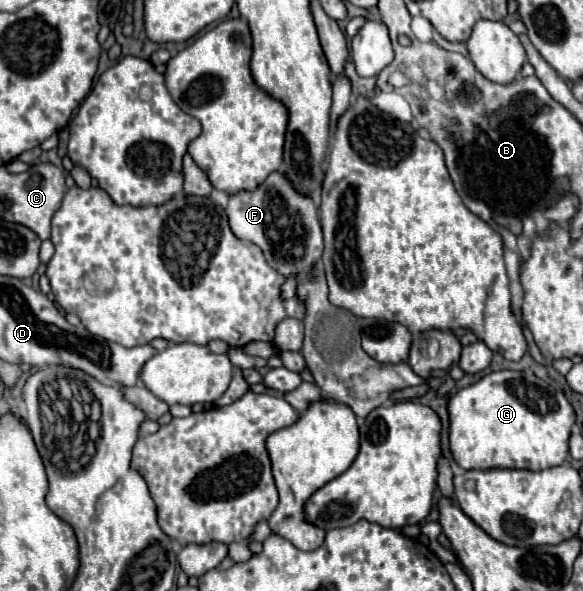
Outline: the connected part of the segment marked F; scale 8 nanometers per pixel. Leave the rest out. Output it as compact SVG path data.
M270 173L256 191L240 191L230 197L226 215L230 227L238 239L256 243L270 263L272 269L282 275L308 275L312 265L322 257L322 229L318 221L318 211L310 197L302 197L294 191L284 173Z

